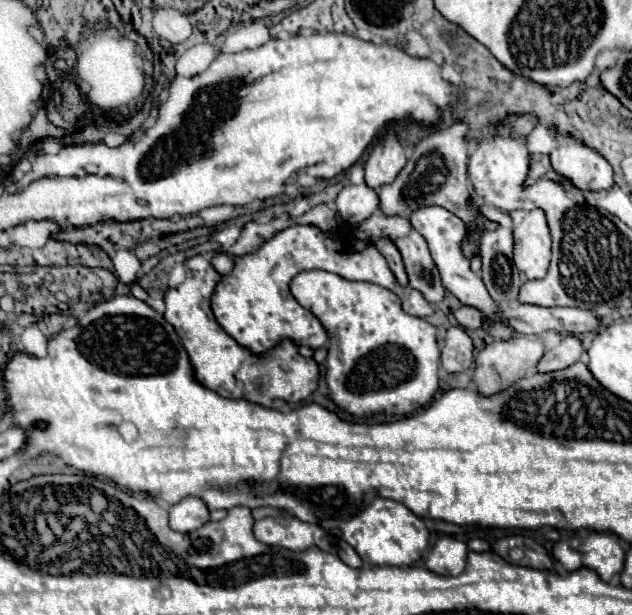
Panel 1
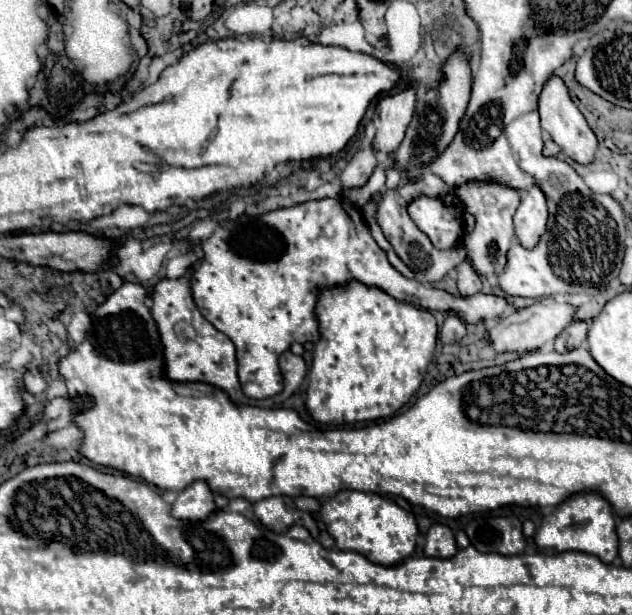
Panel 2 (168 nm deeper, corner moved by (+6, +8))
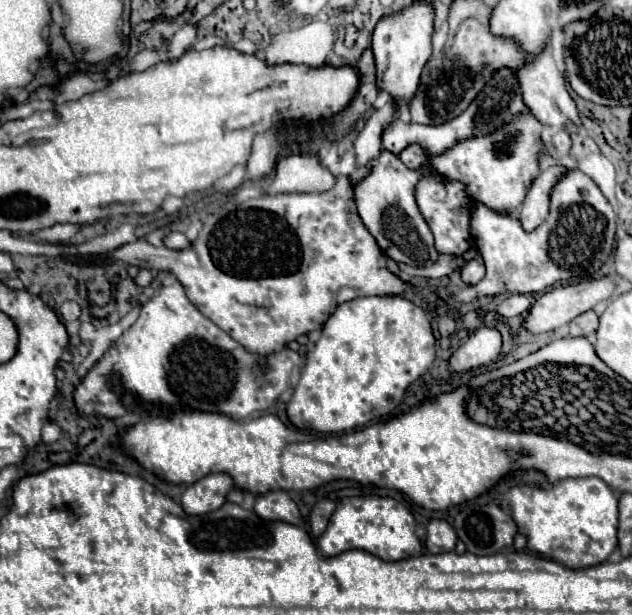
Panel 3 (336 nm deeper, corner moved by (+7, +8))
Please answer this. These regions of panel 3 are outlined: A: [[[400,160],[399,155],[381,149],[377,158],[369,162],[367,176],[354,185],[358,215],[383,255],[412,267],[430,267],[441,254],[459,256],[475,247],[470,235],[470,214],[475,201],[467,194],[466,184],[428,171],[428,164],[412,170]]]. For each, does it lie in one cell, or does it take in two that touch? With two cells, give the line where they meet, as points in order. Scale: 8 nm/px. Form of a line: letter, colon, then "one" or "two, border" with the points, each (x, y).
A: two, border (428, 171), (413, 187), (413, 194), (439, 254)

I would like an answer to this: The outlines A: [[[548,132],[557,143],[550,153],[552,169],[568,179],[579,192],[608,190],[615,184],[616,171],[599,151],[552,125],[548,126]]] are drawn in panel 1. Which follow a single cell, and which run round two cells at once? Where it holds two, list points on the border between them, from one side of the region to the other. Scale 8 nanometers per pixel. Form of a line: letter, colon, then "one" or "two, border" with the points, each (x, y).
A: one

